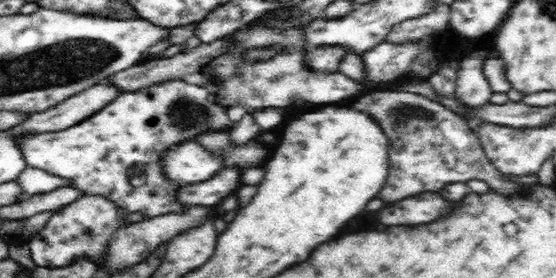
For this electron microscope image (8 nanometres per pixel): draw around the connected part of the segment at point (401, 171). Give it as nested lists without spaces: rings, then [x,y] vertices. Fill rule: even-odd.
[[[378,89],[378,90],[370,91],[368,93],[363,93],[361,96],[359,96],[358,98],[354,99],[353,101],[349,103],[351,103],[352,106],[355,108],[360,108],[360,110],[367,110],[368,112],[372,112],[374,116],[375,114],[379,114],[379,118],[383,118],[383,122],[381,123],[384,124],[384,128],[385,128],[385,122],[387,122],[386,132],[389,132],[391,141],[393,141],[393,150],[391,150],[391,159],[393,162],[393,166],[391,166],[391,174],[389,174],[389,176],[391,176],[391,182],[389,182],[389,186],[387,186],[387,190],[383,190],[383,198],[385,198],[385,200],[403,200],[403,198],[411,198],[411,196],[417,196],[417,194],[423,194],[423,192],[441,192],[442,193],[442,191],[446,190],[447,186],[450,186],[451,184],[455,184],[457,182],[471,182],[471,180],[479,180],[479,182],[485,182],[485,184],[489,184],[490,191],[494,192],[494,194],[496,194],[497,196],[502,196],[503,198],[506,198],[507,200],[509,200],[509,198],[519,198],[519,196],[522,196],[522,198],[527,198],[527,196],[531,196],[531,194],[533,194],[533,190],[535,190],[535,185],[533,184],[525,184],[525,182],[521,184],[521,182],[515,182],[515,180],[511,180],[511,178],[505,177],[504,174],[499,173],[499,170],[496,170],[495,167],[493,167],[493,164],[490,162],[489,157],[487,157],[487,153],[485,153],[485,149],[483,149],[483,145],[479,141],[479,137],[476,134],[473,134],[473,132],[471,131],[471,128],[467,126],[467,123],[464,122],[463,119],[461,119],[461,117],[459,117],[458,114],[454,110],[443,105],[442,102],[432,100],[431,98],[427,98],[425,94],[415,94],[415,91],[399,91],[399,90],[391,91],[391,90]]]

